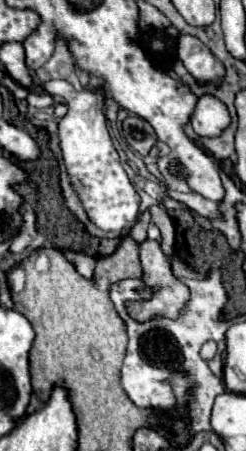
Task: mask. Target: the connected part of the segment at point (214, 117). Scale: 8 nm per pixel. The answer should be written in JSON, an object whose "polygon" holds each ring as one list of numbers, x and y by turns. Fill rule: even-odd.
{"polygon":[[203,96,195,106,191,124,199,136,219,136,229,126,227,106,213,96]]}

